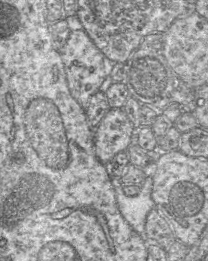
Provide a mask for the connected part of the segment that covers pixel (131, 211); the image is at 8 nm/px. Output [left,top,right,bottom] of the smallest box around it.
[111,176,155,237]

